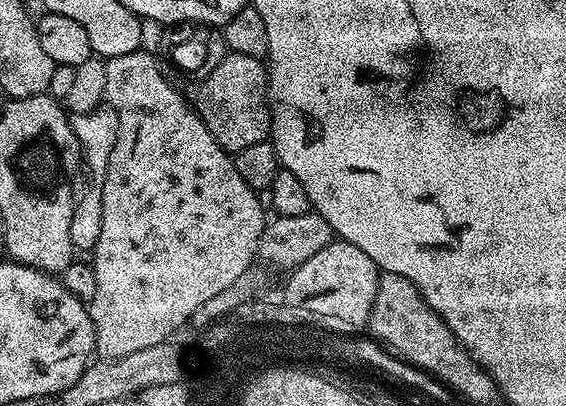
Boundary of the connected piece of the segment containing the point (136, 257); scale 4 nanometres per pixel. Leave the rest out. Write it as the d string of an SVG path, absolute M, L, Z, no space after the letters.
M137 50L133 53L121 53L121 57L113 57L105 62L106 102L115 107L120 115L120 136L109 158L108 176L105 177L104 213L102 214L100 240L93 250L93 266L97 273L97 293L89 304L91 320L95 326L95 350L104 359L120 359L129 357L129 353L141 353L141 349L149 349L149 345L166 343L172 338L178 327L188 326L193 313L209 301L209 297L217 297L217 293L229 289L229 285L240 282L243 274L251 264L256 262L259 253L259 238L265 226L263 207L259 204L260 196L245 181L241 181L241 173L237 173L235 160L209 133L205 121L198 110L183 100L183 95L163 76L159 63L150 51Z

